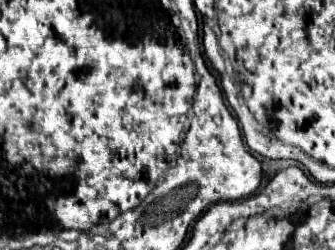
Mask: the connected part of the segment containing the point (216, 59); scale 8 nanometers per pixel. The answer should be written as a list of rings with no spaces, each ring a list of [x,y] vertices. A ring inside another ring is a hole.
[[[208,24],[204,28],[204,50],[206,50],[206,56],[212,60],[214,68],[222,74],[224,62],[222,62],[222,54],[218,54],[218,38],[214,38],[214,30],[210,30]]]

